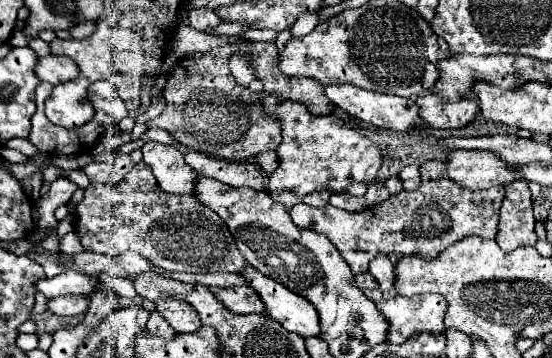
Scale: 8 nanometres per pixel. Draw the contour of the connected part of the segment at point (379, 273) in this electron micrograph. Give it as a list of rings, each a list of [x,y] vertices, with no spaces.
[[[378,255],[370,261],[370,269],[368,273],[380,283],[382,291],[390,291],[392,283],[394,283],[394,265],[386,255]]]

